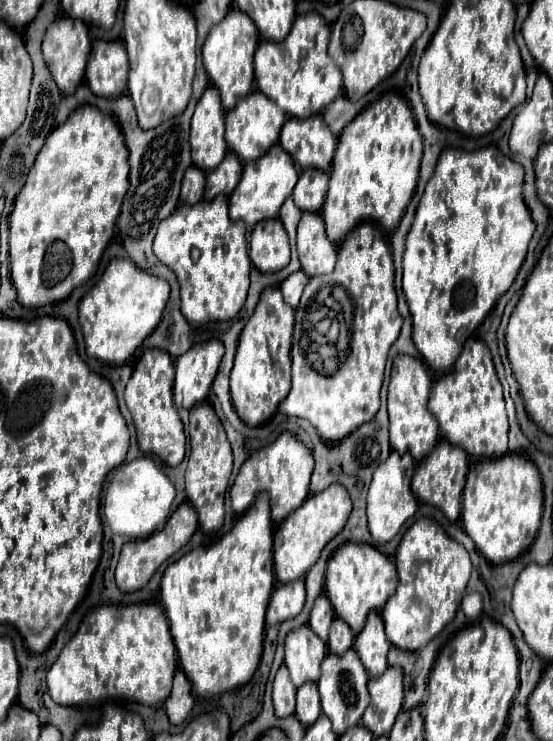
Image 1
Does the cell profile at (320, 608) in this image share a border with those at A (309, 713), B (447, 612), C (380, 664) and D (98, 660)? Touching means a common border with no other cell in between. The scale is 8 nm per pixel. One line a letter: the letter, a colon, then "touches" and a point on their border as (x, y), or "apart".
A: apart
B: apart
C: apart
D: apart

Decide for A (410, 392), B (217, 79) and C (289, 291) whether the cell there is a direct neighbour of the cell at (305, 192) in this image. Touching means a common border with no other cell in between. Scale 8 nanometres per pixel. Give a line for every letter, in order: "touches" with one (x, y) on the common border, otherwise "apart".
A: apart
B: apart
C: apart

